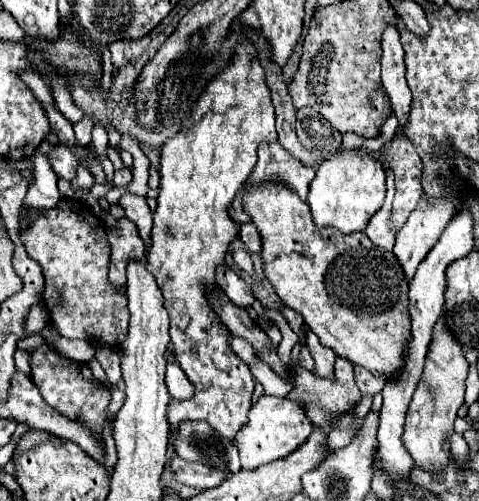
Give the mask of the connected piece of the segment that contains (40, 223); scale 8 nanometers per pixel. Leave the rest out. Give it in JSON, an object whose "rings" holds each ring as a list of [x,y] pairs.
{"rings":[[[61,199],[53,209],[39,209],[31,217],[31,207],[23,205],[19,211],[19,237],[33,261],[37,261],[45,275],[43,303],[51,313],[55,329],[69,339],[89,339],[95,345],[121,347],[127,337],[127,297],[117,295],[109,287],[107,271],[111,261],[111,247],[105,223],[95,217],[91,207],[77,199]]]}

